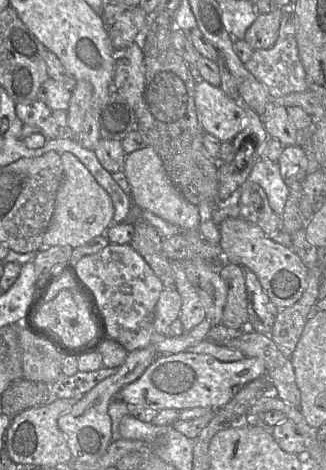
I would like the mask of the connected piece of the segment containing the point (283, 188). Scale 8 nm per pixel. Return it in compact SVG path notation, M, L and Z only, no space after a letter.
M259 160L254 165L247 180L258 184L265 191L273 212L282 216L289 188L281 178L278 162Z

